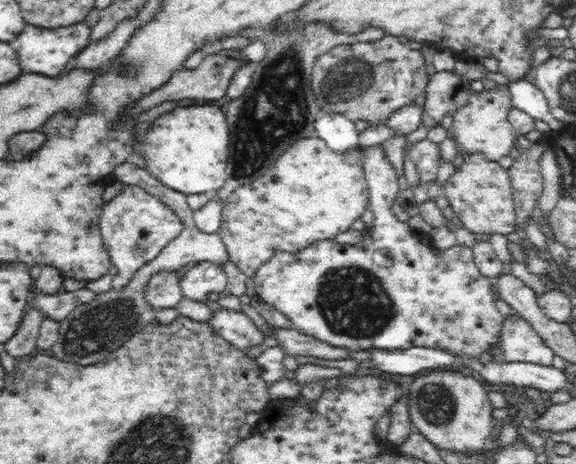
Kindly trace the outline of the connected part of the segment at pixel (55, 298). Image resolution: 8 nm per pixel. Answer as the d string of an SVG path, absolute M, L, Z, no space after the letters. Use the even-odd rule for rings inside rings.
M81 288L72 292L42 294L32 291L30 304L36 310L42 310L45 318L61 322L78 305L86 305L94 301L98 293L88 288Z

